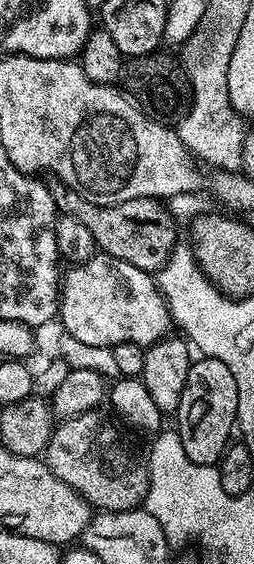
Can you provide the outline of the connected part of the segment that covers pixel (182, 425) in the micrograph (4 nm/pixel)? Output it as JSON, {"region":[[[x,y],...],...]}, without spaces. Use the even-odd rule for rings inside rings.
{"region":[[[202,356],[191,363],[188,382],[184,382],[184,394],[180,394],[180,406],[176,413],[176,430],[188,458],[197,464],[217,465],[222,453],[230,447],[238,423],[238,391],[232,370],[211,356]]]}

